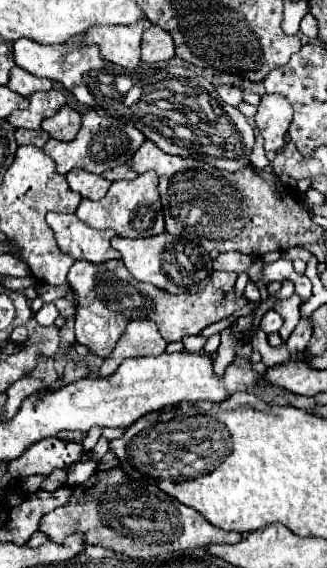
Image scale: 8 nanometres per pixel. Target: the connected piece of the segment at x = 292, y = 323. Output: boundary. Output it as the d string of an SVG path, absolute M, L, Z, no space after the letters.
M294 293L289 299L277 301L274 306L274 310L284 318L286 323L284 329L279 330L279 334L285 342L300 320L302 303L301 297Z

